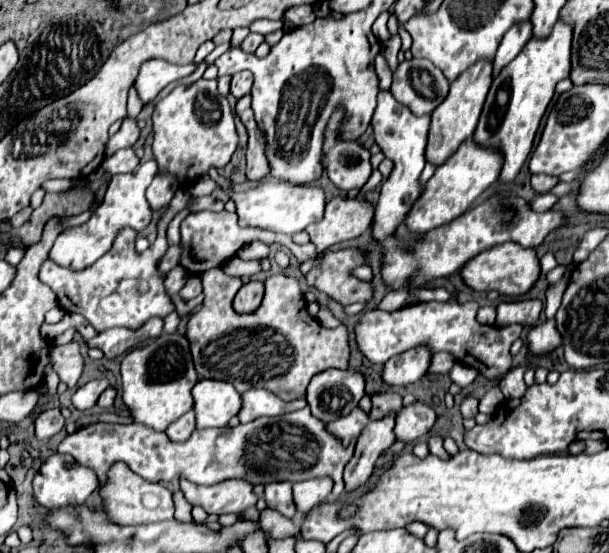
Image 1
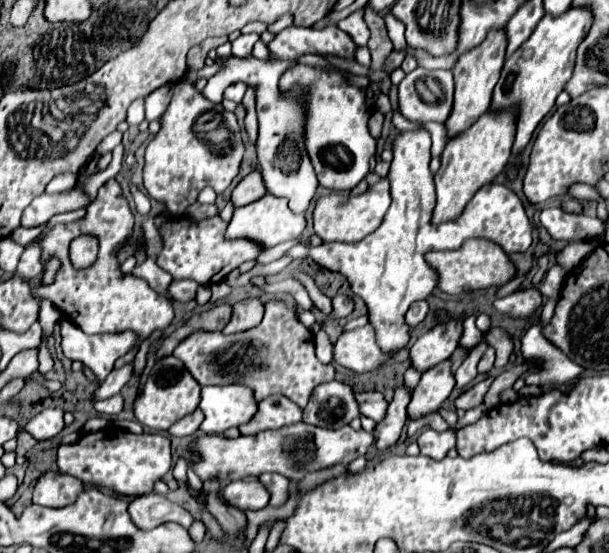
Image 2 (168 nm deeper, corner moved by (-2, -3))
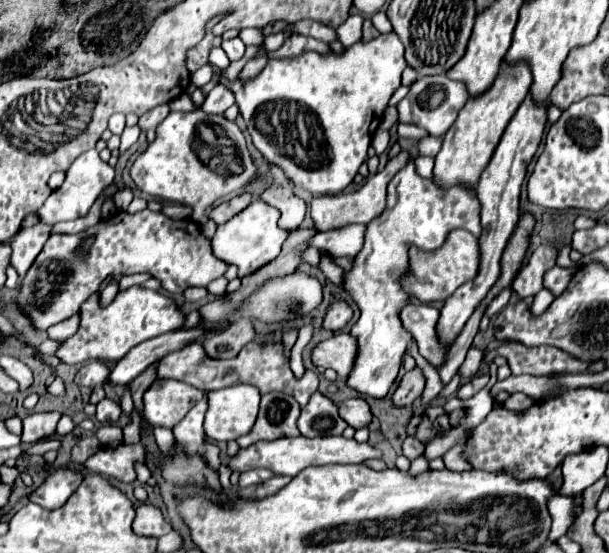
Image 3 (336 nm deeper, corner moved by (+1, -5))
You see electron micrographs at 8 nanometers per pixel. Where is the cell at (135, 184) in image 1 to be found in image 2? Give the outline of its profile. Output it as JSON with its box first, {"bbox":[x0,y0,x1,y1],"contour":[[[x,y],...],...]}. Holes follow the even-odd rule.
{"bbox":[69,235,99,269],"contour":[[[79,235],[71,241],[69,247],[69,259],[75,269],[87,269],[91,263],[95,263],[99,253],[99,239],[95,235]]]}

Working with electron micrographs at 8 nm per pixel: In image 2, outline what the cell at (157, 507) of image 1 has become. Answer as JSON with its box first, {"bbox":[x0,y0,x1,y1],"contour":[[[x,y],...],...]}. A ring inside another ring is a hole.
{"bbox":[129,493,193,531],"contour":[[[147,493],[147,495],[135,497],[129,503],[129,515],[131,515],[131,521],[143,531],[155,529],[165,521],[181,523],[185,529],[189,529],[193,523],[193,517],[187,509],[183,509],[177,503],[171,503],[167,497],[159,493]]]}

